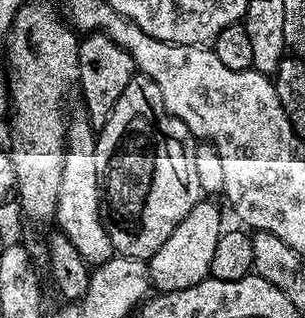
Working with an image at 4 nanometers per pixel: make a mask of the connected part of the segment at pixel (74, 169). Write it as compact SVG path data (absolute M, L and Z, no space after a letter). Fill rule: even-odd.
M78 113L74 120L69 120L66 129L64 177L60 177L60 197L54 214L57 230L63 231L68 241L76 245L76 253L80 253L80 257L88 265L107 263L115 254L106 226L102 224L102 202L96 181L95 138L96 129L85 114Z

